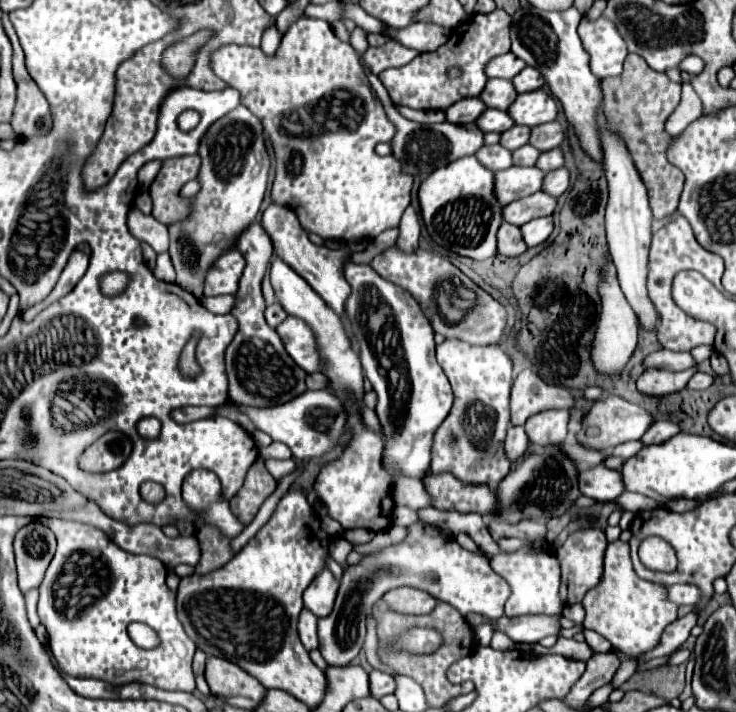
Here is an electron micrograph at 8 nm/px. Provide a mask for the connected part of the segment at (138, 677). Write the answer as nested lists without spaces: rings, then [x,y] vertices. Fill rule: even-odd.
[[[53,517],[51,521],[53,521],[51,529],[57,537],[57,553],[39,587],[41,597],[39,597],[37,613],[43,625],[45,621],[55,621],[55,625],[45,625],[45,629],[47,629],[49,645],[57,659],[57,665],[73,677],[95,677],[95,679],[105,679],[109,683],[145,681],[149,685],[157,685],[169,691],[187,691],[187,693],[195,691],[191,661],[197,645],[189,639],[189,635],[185,633],[177,617],[175,593],[165,585],[165,577],[167,577],[165,565],[155,557],[133,555],[119,549],[109,541],[105,533],[101,539],[101,533],[95,533],[93,525],[57,519],[57,517]],[[95,549],[101,549],[101,557],[105,559],[95,559]],[[131,621],[141,621],[141,623],[147,623],[151,629],[155,629],[159,637],[159,645],[153,649],[139,649],[127,635],[127,625]]]

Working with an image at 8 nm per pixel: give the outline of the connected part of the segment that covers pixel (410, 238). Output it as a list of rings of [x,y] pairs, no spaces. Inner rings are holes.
[[[409,205],[401,217],[401,223],[399,223],[399,239],[397,239],[397,245],[401,245],[401,249],[417,249],[417,241],[419,241],[419,231],[421,231],[421,225],[419,225],[419,215],[417,211]]]

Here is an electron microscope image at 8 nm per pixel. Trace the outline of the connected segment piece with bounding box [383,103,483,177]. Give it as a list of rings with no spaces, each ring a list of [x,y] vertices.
[[[383,103],[383,105],[387,111],[387,117],[397,125],[397,133],[391,141],[393,155],[397,159],[401,159],[401,163],[405,165],[405,171],[409,175],[427,177],[437,167],[443,167],[463,155],[475,155],[483,147],[483,131],[475,123],[457,125],[457,123],[445,121],[439,125],[419,125],[419,123],[413,123],[409,119],[401,117],[401,113],[393,105],[389,105],[389,103]]]

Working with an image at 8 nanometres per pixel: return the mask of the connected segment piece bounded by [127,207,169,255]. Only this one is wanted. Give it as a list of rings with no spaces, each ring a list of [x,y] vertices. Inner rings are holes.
[[[133,207],[129,211],[127,225],[129,225],[131,235],[147,241],[157,255],[161,255],[169,249],[169,229],[165,225],[161,225],[157,219],[153,219],[151,215],[143,215],[139,209]]]

